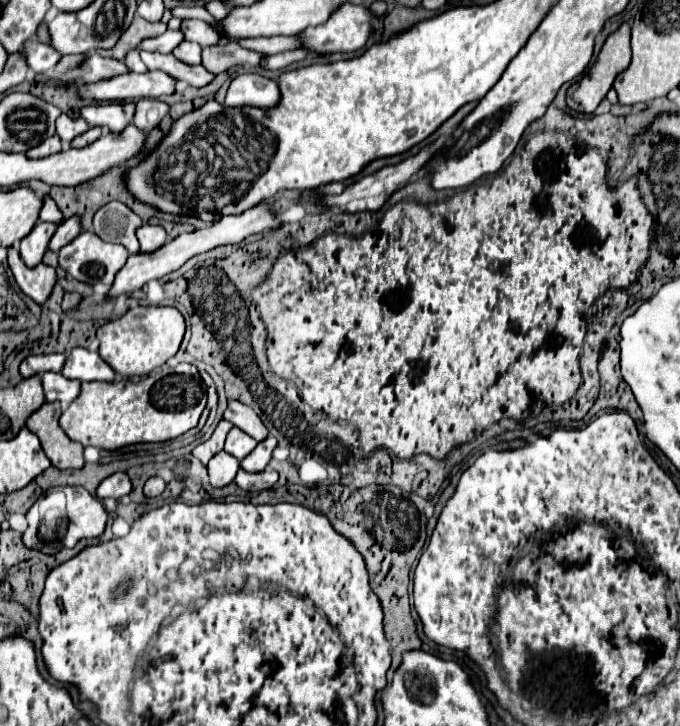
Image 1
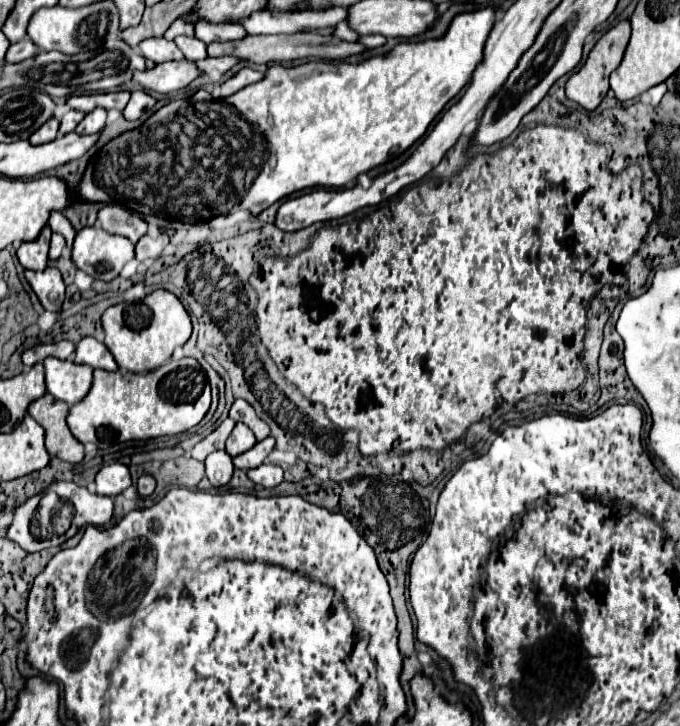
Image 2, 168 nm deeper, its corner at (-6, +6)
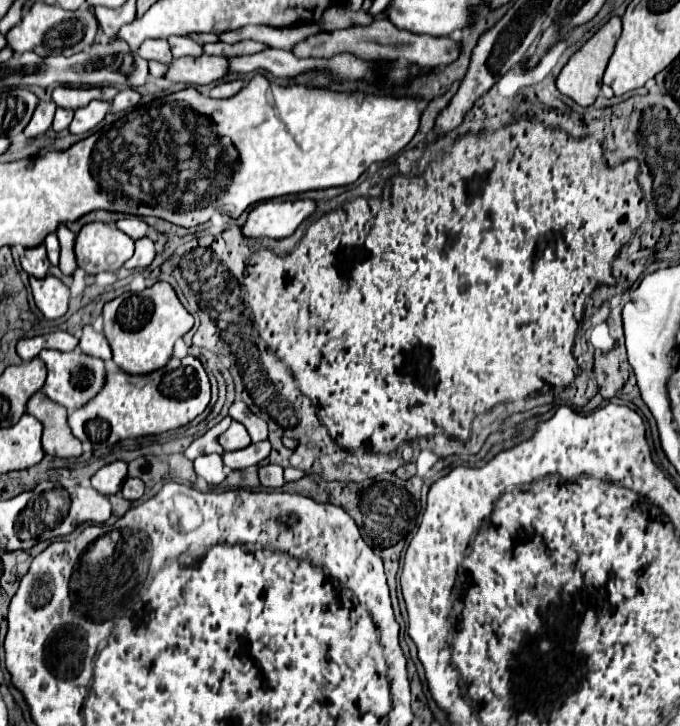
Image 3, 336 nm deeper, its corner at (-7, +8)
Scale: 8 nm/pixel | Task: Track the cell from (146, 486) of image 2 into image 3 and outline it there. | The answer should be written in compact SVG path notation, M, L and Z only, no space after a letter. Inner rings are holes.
M127 478L125 484L123 484L121 494L127 500L137 500L137 498L143 496L143 490L145 490L145 486L143 486L143 482L139 478Z

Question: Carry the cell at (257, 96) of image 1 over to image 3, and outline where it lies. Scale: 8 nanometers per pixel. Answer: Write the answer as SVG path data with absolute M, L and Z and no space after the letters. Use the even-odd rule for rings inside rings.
M233 80L233 82L219 82L215 88L211 88L209 96L211 98L229 98L233 96L235 92L241 90L241 82L239 80Z

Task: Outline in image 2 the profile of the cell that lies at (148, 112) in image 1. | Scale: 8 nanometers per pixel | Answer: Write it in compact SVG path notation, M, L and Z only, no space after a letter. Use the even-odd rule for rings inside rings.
M136 90L136 92L132 92L132 98L130 98L130 102L128 102L128 106L122 114L124 114L126 120L138 120L154 104L156 104L156 98L152 98L144 90Z

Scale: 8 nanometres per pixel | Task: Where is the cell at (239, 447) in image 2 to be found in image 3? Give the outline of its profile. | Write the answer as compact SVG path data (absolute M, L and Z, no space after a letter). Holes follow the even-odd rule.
M231 422L231 426L227 428L227 432L221 434L219 444L223 446L225 452L229 452L229 450L247 448L247 446L251 444L251 440L249 440L249 434L247 434L247 430L245 430L243 424L239 424L239 422Z

